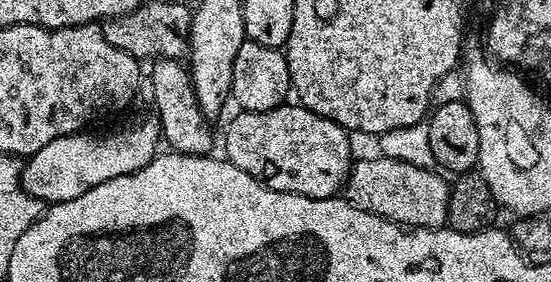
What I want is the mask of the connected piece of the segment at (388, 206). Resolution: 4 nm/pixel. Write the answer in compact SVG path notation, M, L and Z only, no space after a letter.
M358 158L354 162L343 188L343 198L348 203L406 229L446 226L451 183L444 174L403 160L376 158Z

